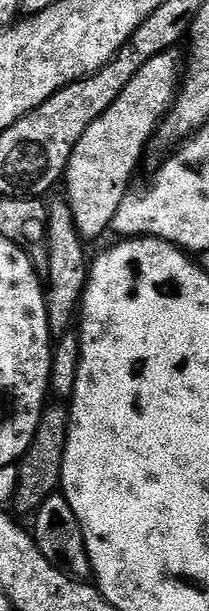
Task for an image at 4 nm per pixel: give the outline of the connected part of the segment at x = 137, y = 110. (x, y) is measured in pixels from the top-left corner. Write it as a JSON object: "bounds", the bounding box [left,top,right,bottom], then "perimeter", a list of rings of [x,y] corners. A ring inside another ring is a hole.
{"bounds":[64,52,180,243],"perimeter":[[[177,52],[161,53],[156,59],[148,59],[136,75],[132,75],[132,83],[120,91],[116,103],[104,111],[100,119],[96,119],[84,131],[84,135],[76,143],[76,147],[70,156],[70,162],[64,174],[64,186],[66,185],[66,201],[72,219],[78,228],[78,234],[87,242],[93,243],[97,237],[107,236],[112,219],[116,219],[116,211],[120,211],[120,203],[124,203],[127,193],[131,192],[130,180],[138,169],[138,160],[146,149],[146,144],[158,132],[158,125],[162,118],[169,112],[175,97],[179,93],[180,67],[178,69]]]}

